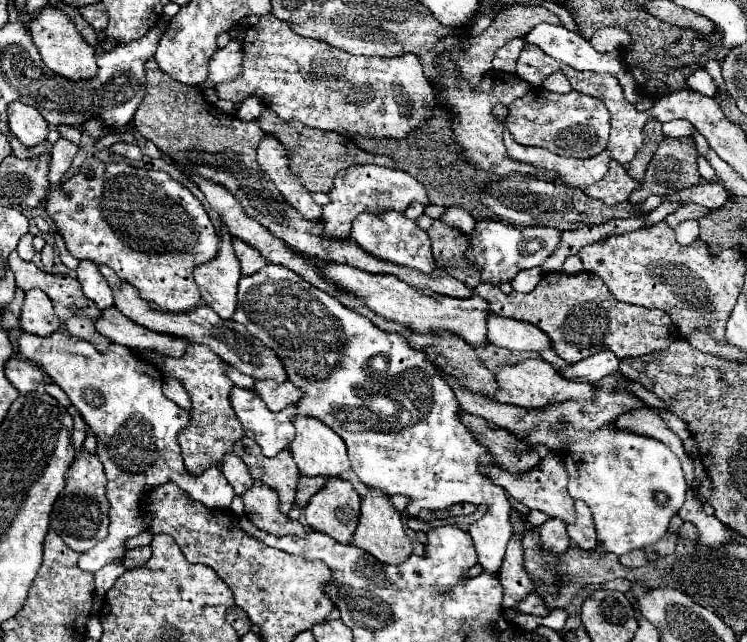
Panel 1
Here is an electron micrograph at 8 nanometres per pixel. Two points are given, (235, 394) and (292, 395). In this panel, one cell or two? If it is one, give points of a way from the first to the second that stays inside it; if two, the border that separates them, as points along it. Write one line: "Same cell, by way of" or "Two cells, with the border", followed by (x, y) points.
Two cells, with the border (254, 389), (271, 412), (280, 412), (285, 410), (286, 407), (297, 405), (301, 401), (302, 390), (293, 384)

